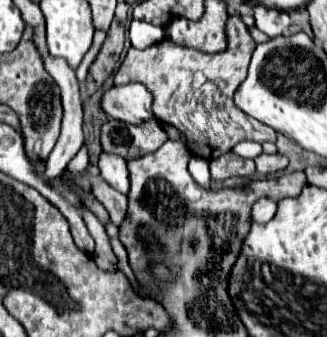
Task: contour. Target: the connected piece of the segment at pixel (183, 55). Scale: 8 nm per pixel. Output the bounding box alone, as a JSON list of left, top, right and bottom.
[115,16,277,160]

